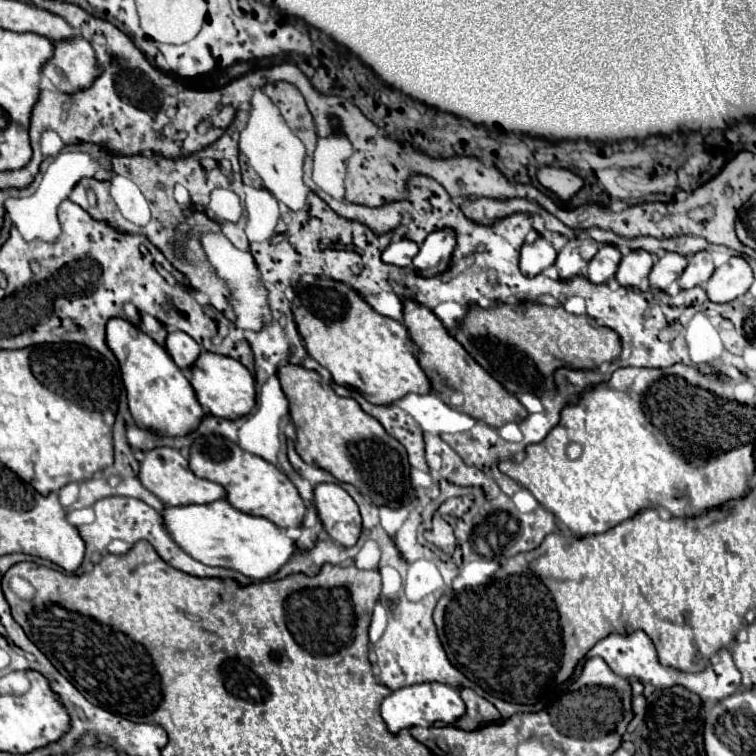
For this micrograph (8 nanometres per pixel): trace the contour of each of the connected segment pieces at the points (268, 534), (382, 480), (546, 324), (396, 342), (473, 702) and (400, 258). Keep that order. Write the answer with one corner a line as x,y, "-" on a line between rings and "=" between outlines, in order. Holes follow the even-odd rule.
216,500
204,506
166,506
162,516
174,542
192,558
206,566
236,570
252,580
266,580
274,576
296,552
294,540
290,540
274,522
262,516
240,512
226,500
=
286,364
278,368
278,378
282,384
282,390
290,402
290,416
296,428
302,430
302,434
308,440
308,454
312,456
314,464
318,464
322,470
330,472
338,482
348,482
360,490
360,494
374,502
376,506
388,506
398,508
416,498
414,488
410,484
410,464
404,446
396,442
382,426
372,418
370,414
364,414
360,410
360,404
354,398
342,398
338,396
328,384
322,382
320,374
314,370
306,370
296,364
=
500,304
494,310
472,306
452,334
510,394
530,392
536,396
554,396
554,372
558,368
594,370
604,362
618,360
622,352
620,336
614,330
600,326
592,316
570,314
562,306
-
528,310
532,310
532,316
526,316
=
316,278
310,286
298,292
292,308
308,354
332,374
336,384
360,390
360,394
376,406
388,406
410,392
432,392
404,324
380,316
350,286
336,280
=
464,688
464,690
460,690
460,696
466,702
467,710
464,717
459,718
454,726
466,731
480,730
480,728
484,728
492,722
498,722
502,718
500,712
488,700
480,698
472,690
=
398,240
392,242
384,252
382,252
382,262
398,266
398,268
408,268
412,266
412,258
418,254
418,244
410,240

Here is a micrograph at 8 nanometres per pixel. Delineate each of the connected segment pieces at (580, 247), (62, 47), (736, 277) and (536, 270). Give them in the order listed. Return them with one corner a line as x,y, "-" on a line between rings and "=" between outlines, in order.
576,238
570,240
558,254
558,274
560,280
572,280
574,276
584,274
588,262
592,260
592,256
598,252
598,242
594,242
592,238
=
82,36
68,42
52,42
54,58
44,66
44,76
64,94
74,94
92,86
100,76
100,62
92,44
=
734,256
712,274
712,278
706,284
706,294
712,302
718,304
732,302
738,296
746,294
752,282
754,276
748,262
740,256
=
538,238
534,244
526,244
520,256
520,272
528,278
538,276
544,268
552,266
556,260
556,250
548,238

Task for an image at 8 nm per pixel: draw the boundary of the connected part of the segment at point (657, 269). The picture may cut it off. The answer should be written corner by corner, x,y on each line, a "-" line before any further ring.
666,252
650,272
650,288
652,290
668,290
674,280
680,278
680,274
686,268
686,258
674,252

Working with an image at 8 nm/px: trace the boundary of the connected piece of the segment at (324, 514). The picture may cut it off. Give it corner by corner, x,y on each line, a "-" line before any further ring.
318,484
314,488
314,504
324,524
326,534
350,548
358,542
362,532
362,520
356,502
340,484

